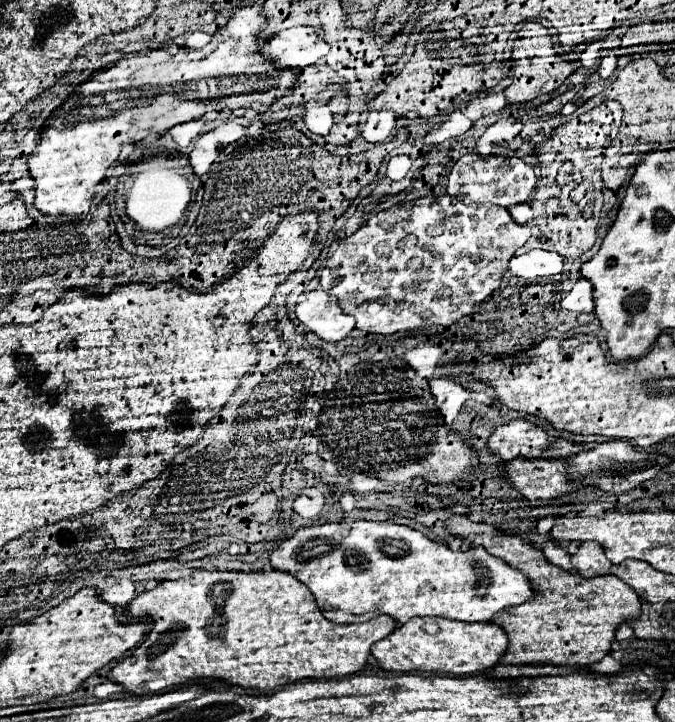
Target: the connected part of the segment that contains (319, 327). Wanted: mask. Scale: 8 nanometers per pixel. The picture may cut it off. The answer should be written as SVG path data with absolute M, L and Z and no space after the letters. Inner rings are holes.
M311 291L295 307L295 315L323 341L341 341L355 329L355 319L345 315L325 291Z

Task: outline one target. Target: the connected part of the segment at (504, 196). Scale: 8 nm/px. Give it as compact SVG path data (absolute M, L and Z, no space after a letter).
M469 153L463 155L455 165L453 171L447 175L445 193L455 197L466 205L483 205L493 203L509 209L511 205L525 203L529 197L535 195L537 175L531 163L525 163L521 157L501 157L501 155L477 155Z

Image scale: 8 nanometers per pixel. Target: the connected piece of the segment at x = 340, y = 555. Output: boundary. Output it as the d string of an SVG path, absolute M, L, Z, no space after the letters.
M341 521L341 523L325 523L311 525L299 529L293 537L285 539L269 557L273 569L289 571L301 583L309 587L315 595L315 601L325 619L333 623L363 623L381 613L391 615L399 625L407 623L415 615L433 615L455 621L493 621L493 617L509 607L521 605L529 599L537 597L537 591L531 587L529 577L507 565L503 559L497 559L483 551L483 547L461 547L453 551L445 543L431 541L417 529L407 525L395 525L389 521Z

